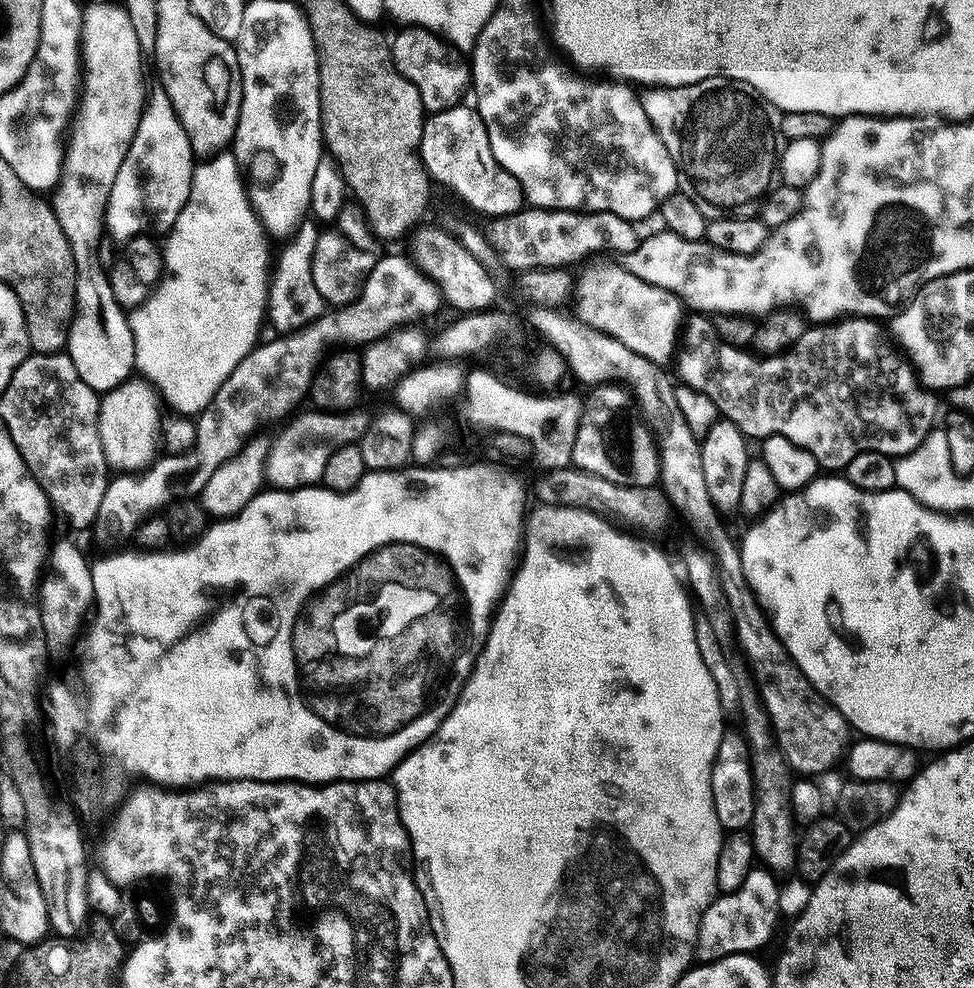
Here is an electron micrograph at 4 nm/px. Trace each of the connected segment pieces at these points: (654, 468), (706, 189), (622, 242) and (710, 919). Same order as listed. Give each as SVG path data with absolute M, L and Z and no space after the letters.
M607 382L593 387L588 401L583 401L582 411L578 416L576 437L571 463L583 472L598 474L598 478L606 478L606 482L614 482L631 488L651 488L660 478L660 449L653 429L644 425L640 417L641 405L635 395L623 383Z
M721 76L684 84L681 88L657 87L642 96L642 103L674 166L676 187L709 220L726 216L755 217L758 205L778 180L778 157L782 147L773 109L755 92Z
M525 206L520 211L509 216L498 216L487 221L486 235L490 246L500 256L501 265L505 269L513 268L516 274L528 272L532 268L562 268L572 265L574 260L580 260L591 252L617 252L623 254L632 252L640 245L641 233L636 233L637 225L631 220L609 212L585 212L573 210L562 212L551 208L533 208Z
M754 866L743 880L742 886L732 892L717 895L704 911L696 936L696 956L701 963L734 953L759 951L772 936L778 922L780 894L777 878L769 869Z

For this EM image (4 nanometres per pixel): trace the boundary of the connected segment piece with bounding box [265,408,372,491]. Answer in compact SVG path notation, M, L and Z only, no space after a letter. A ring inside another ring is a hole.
M350 408L343 412L316 410L304 412L296 417L269 447L265 464L265 481L275 489L293 491L306 488L321 481L322 471L326 468L327 459L334 449L344 445L359 443L359 440L371 424L371 413L359 408Z

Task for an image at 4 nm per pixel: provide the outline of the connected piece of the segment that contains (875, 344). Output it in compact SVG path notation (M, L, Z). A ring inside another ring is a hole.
M707 315L693 317L686 328L686 344L683 343L678 354L679 379L706 394L706 398L714 402L717 413L734 422L746 438L756 439L756 442L764 441L767 436L790 438L794 446L810 450L821 469L842 470L850 458L858 458L863 452L877 452L893 458L910 454L937 423L937 393L920 383L916 369L898 351L889 333L876 325L879 323L875 319L837 318L820 322L808 327L793 348L763 356L748 348L723 343L716 335L715 323Z

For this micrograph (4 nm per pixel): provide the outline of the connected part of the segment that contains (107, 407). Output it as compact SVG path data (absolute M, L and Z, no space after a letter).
M129 378L114 390L104 392L100 402L100 417L98 418L98 434L104 447L104 457L109 465L121 464L124 470L143 470L153 463L158 450L158 427L160 415L154 410L157 397L153 385L143 378Z

